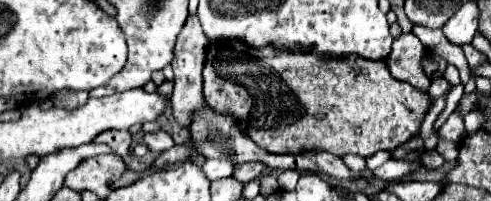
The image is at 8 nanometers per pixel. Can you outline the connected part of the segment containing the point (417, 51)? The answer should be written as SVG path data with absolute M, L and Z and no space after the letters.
M404 33L394 41L392 53L388 57L388 69L392 77L410 83L416 89L426 91L430 87L430 79L422 71L422 59L426 55L426 47L412 33Z

